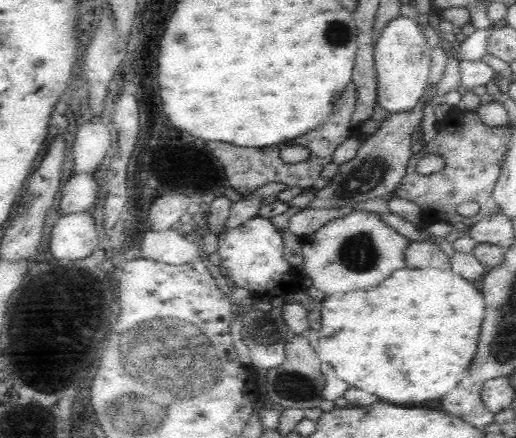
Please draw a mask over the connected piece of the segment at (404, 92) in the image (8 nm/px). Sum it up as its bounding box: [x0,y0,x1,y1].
[374,17,432,114]

